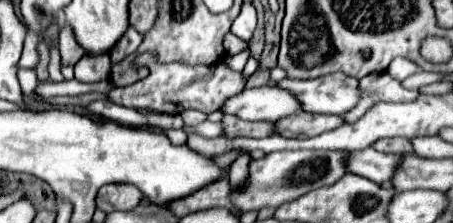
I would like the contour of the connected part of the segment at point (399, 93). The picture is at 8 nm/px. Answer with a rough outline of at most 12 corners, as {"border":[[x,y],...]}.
{"border":[[388,73],[364,77],[358,107],[342,115],[358,121],[380,101],[414,101],[418,91],[404,89]]}

